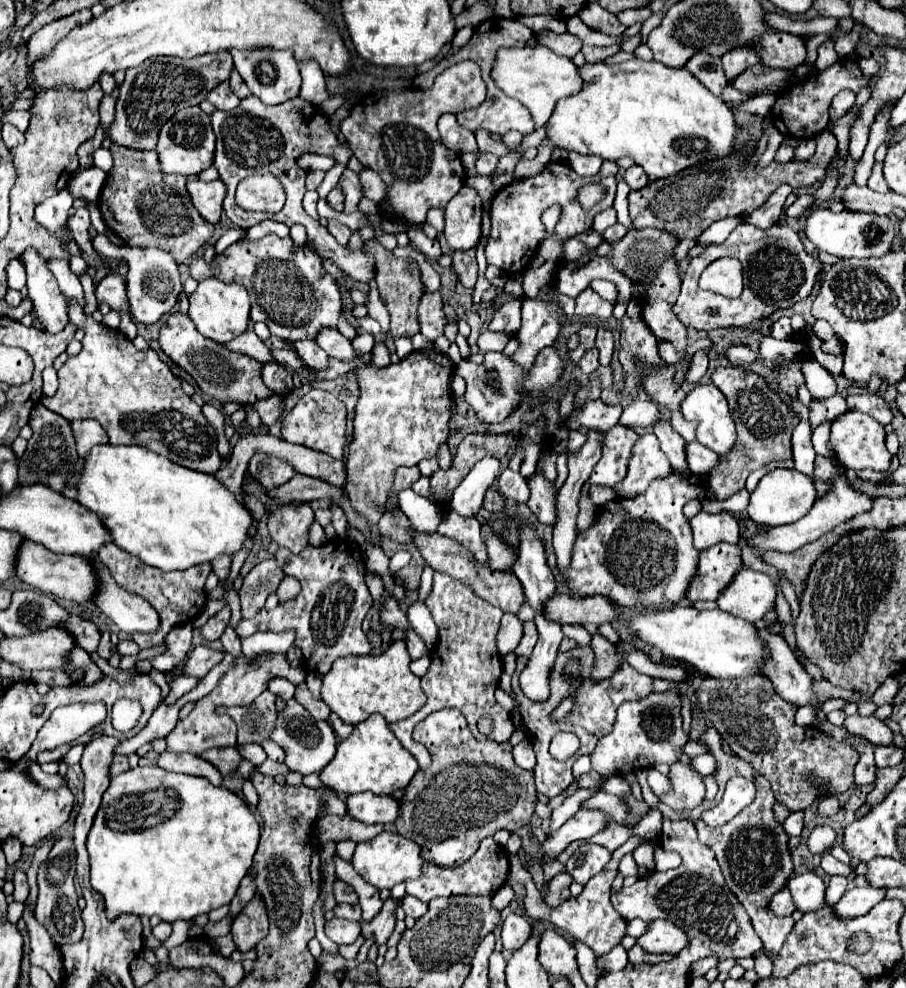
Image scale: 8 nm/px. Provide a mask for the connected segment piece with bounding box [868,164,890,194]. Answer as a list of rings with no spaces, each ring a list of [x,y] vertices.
[[[874,164],[872,176],[870,176],[870,180],[868,180],[868,188],[872,188],[874,192],[882,192],[882,194],[890,192],[890,188],[888,188],[884,176],[882,176],[882,166],[880,166],[880,164]]]

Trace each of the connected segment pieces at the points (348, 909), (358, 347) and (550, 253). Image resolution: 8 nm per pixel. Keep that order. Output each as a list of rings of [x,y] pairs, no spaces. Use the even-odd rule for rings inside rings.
[[[336,904],[334,914],[338,918],[346,918],[346,920],[354,920],[354,922],[360,922],[360,918],[362,918],[360,906],[354,906],[354,904]]]
[[[358,334],[352,344],[354,344],[354,350],[360,352],[360,354],[368,354],[372,348],[374,348],[374,336],[372,334]]]
[[[549,238],[538,247],[537,253],[546,261],[557,262],[562,257],[563,245],[563,242],[559,242],[556,240],[552,240],[552,238]]]

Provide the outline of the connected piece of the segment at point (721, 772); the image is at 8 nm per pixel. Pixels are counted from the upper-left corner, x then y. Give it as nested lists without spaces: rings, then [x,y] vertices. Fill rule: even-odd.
[[[698,700],[696,702],[696,708],[694,708],[694,714],[704,720],[706,724],[706,730],[698,736],[698,742],[708,750],[708,754],[712,754],[716,758],[716,772],[714,772],[714,778],[716,778],[716,784],[718,784],[718,796],[712,800],[712,802],[702,802],[698,808],[694,808],[692,812],[677,812],[674,809],[667,807],[666,804],[659,803],[656,809],[662,813],[662,819],[668,819],[671,821],[678,820],[690,820],[698,832],[698,838],[702,844],[710,846],[716,854],[716,860],[722,868],[722,874],[726,878],[726,886],[736,894],[736,898],[740,900],[740,904],[744,906],[744,910],[748,912],[750,920],[752,920],[752,926],[756,930],[756,934],[760,936],[762,944],[764,944],[764,952],[768,956],[778,956],[784,940],[788,938],[792,926],[794,926],[794,918],[788,916],[788,918],[776,918],[770,914],[768,910],[768,902],[770,898],[778,892],[778,884],[786,884],[794,866],[792,866],[792,856],[788,852],[788,836],[784,832],[782,826],[774,824],[774,814],[772,814],[772,804],[774,804],[774,796],[772,796],[772,790],[770,790],[770,784],[766,778],[762,778],[758,772],[754,772],[754,768],[750,768],[750,764],[746,764],[744,760],[736,758],[736,756],[728,756],[724,750],[722,750],[722,744],[720,744],[720,734],[716,732],[716,728],[712,726],[712,722],[706,718],[706,714],[702,712],[702,702]],[[732,776],[744,776],[744,778],[750,778],[754,784],[756,784],[756,798],[750,806],[746,806],[738,816],[734,816],[730,822],[726,822],[724,826],[720,828],[710,828],[708,824],[702,822],[702,812],[716,806],[720,796],[722,796],[722,790],[726,786],[726,782],[732,778]]]

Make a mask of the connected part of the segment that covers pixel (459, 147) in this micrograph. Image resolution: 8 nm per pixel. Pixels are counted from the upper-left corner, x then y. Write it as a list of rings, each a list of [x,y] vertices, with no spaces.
[[[444,114],[444,116],[440,116],[440,120],[438,120],[438,130],[440,130],[442,142],[444,142],[450,150],[460,152],[460,154],[464,154],[464,152],[478,154],[478,144],[476,144],[474,132],[458,126],[454,114]]]

